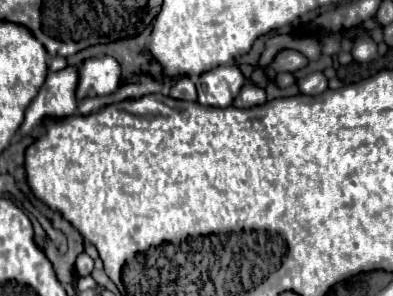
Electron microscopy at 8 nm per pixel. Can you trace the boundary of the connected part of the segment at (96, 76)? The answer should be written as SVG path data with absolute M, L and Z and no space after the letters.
M92 57L84 59L78 67L78 87L76 99L110 95L118 89L120 81L120 65L112 57Z

